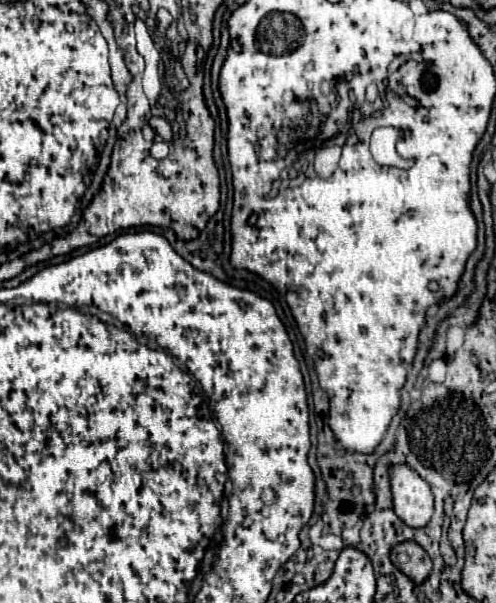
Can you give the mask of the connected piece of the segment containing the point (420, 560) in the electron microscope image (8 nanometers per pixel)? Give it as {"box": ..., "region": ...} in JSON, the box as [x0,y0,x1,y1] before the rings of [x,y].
{"box":[391,541,431,583],"region":[[[405,541],[391,551],[393,565],[405,573],[413,583],[423,583],[431,575],[431,557],[413,541]]]}

